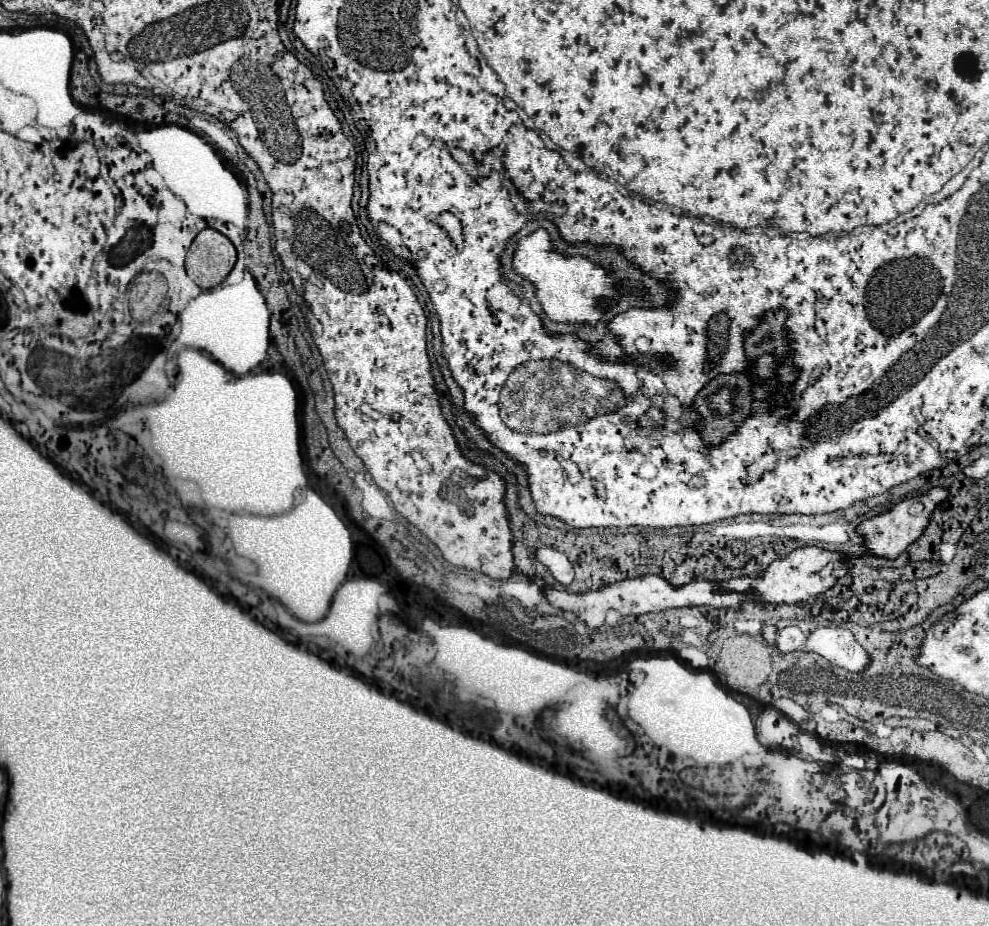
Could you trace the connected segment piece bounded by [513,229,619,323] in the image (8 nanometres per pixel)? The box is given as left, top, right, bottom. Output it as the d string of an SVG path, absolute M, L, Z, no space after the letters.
M537 229L529 237L521 237L517 245L517 253L513 259L513 269L529 279L535 289L537 297L551 321L565 321L565 323L597 323L601 319L601 309L595 307L599 297L617 299L617 279L609 277L605 269L591 263L585 257L565 257L559 255L549 239L545 229Z

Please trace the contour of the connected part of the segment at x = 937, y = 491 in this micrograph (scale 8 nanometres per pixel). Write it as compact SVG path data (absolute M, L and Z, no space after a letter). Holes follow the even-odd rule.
M933 487L929 489L927 493L919 495L919 497L907 497L903 501L899 501L897 505L893 505L889 511L883 511L871 519L865 519L857 525L857 533L861 533L863 537L863 557L867 555L877 555L877 557L885 557L885 559L895 559L899 557L913 541L917 541L921 537L921 533L925 531L925 527L929 525L929 519L933 515L933 511L949 497L949 489L947 487ZM913 501L921 501L925 505L923 513L921 515L911 515L909 513L909 507Z

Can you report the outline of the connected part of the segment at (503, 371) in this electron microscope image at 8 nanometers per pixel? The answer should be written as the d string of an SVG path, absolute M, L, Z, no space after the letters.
M483 241L483 245L481 245L481 247L485 247L485 249L481 249L479 253L473 253L473 249L467 249L467 247L465 247L463 251L453 251L451 255L441 255L441 261L423 261L423 259L419 259L419 255L421 255L421 253L417 253L417 251L419 251L419 249L429 249L429 247L415 247L415 253L411 253L411 255L415 255L417 259L413 257L413 261L408 264L419 265L419 267L417 267L417 273L419 273L421 281L423 281L423 285L427 287L427 293L429 293L429 297L431 297L431 303L435 305L435 311L437 311L437 315L439 315L439 321L441 321L441 337L443 337L443 355L445 355L445 359L447 359L447 363L449 363L449 369L451 369L451 373L453 373L453 379L455 379L455 381L457 381L457 385L465 391L465 409L467 409L467 411L471 411L471 413L473 413L473 411L481 411L481 407L485 407L485 403L481 403L481 399L489 399L489 411L497 411L497 415L501 415L501 387L505 387L505 379L513 379L513 373L515 373L515 371L519 369L519 365L521 365L521 351L513 347L513 335L511 335L511 323L513 323L513 319L511 319L511 317L515 317L515 315L519 313L519 309L521 309L521 307L530 306L526 301L522 301L521 306L517 308L517 311L515 312L513 311L513 308L510 307L510 293L503 293L503 281L506 281L506 278L503 277L503 273L501 273L501 253L505 251L505 249L503 249L503 247L505 247L505 243L501 243L501 241Z

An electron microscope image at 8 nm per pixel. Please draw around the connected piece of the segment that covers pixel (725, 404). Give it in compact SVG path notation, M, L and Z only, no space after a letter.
M723 389L723 391L719 391L717 395L709 397L709 405L711 405L711 409L719 409L721 413L729 413L729 409L731 409L729 399L731 399L729 393Z

